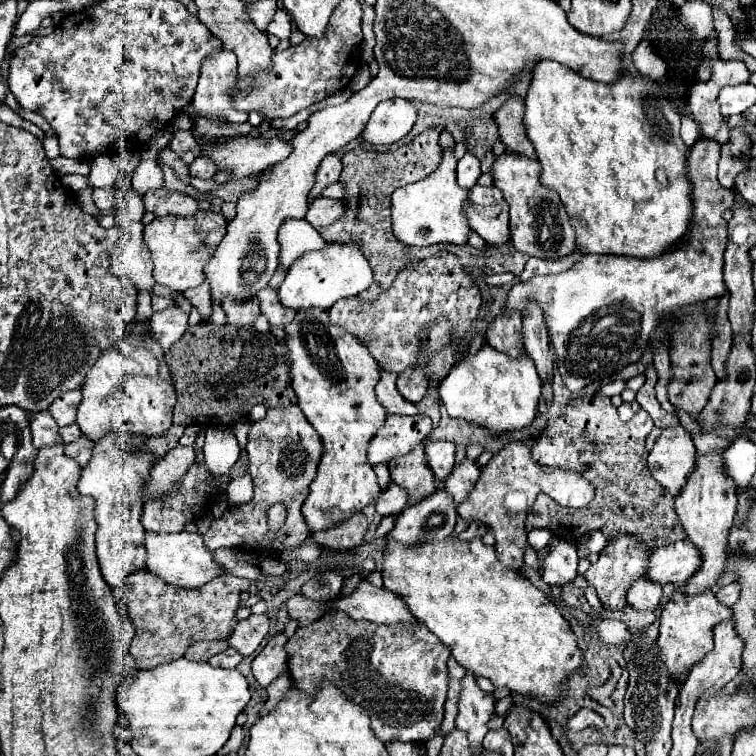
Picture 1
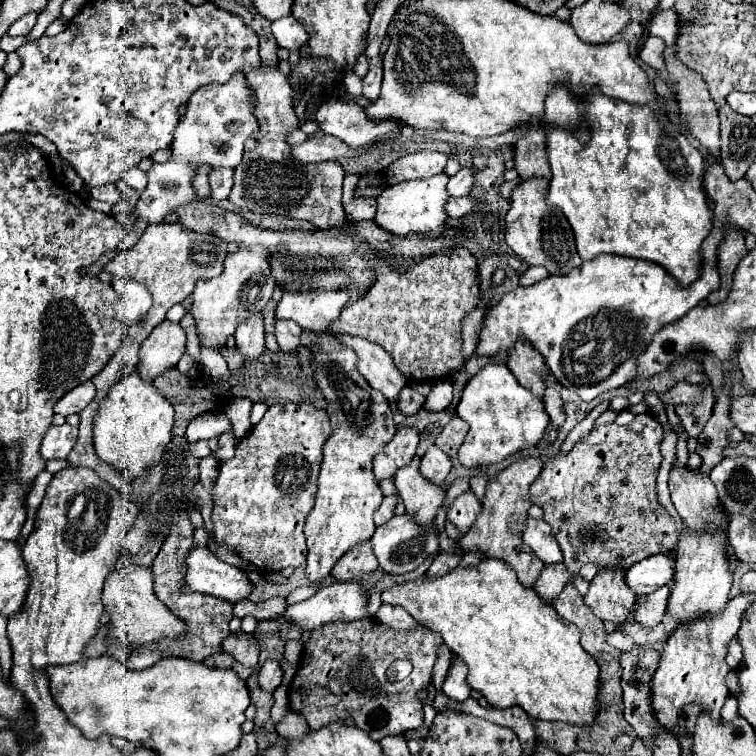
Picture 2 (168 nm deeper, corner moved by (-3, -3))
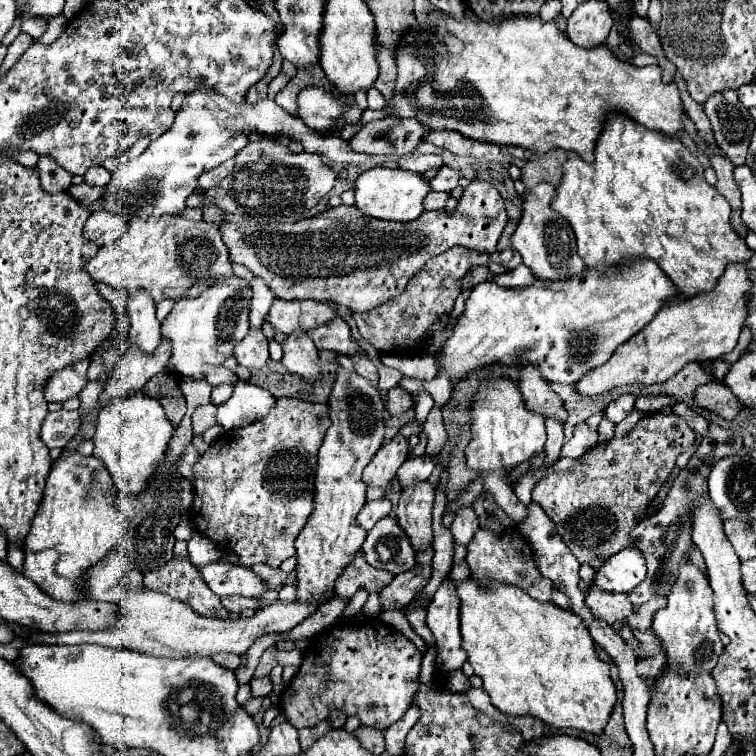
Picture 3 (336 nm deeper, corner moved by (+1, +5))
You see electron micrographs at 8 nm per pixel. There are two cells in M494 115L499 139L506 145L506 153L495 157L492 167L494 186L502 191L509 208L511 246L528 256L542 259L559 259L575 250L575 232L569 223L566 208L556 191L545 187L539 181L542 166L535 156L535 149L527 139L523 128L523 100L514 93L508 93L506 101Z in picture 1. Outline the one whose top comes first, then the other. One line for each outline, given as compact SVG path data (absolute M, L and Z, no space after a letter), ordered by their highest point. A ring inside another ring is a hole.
M508 93L506 101L494 115L499 139L511 153L525 154L530 159L537 159L531 141L527 139L523 128L523 100L514 93Z
M506 153L495 157L492 167L494 186L502 191L509 208L511 246L528 256L542 259L559 259L575 250L575 232L569 223L566 208L556 191L545 187L539 181L542 166L537 159L525 154Z

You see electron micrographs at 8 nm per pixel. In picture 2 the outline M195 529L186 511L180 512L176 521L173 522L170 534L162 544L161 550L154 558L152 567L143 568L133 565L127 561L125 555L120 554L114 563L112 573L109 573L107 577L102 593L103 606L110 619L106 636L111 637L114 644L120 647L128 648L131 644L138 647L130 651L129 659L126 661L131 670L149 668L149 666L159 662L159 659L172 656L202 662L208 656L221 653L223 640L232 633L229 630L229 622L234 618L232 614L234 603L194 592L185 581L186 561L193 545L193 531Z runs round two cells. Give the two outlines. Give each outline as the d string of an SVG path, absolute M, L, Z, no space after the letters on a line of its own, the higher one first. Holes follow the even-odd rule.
M186 511L180 512L151 567L157 599L165 603L174 614L185 619L185 623L188 623L189 633L180 639L162 639L130 651L126 663L131 670L149 668L149 666L159 662L159 659L172 656L202 662L208 656L221 653L223 651L223 640L232 633L229 630L229 622L234 618L232 614L234 603L215 598L215 596L194 592L185 581L186 561L193 545L193 531L195 529Z
M118 555L117 561L114 563L112 573L109 573L105 582L102 593L103 606L105 612L107 612L110 619L109 626L107 626L108 632L106 636L111 637L115 645L130 647L131 644L137 647L150 645L162 639L180 639L186 637L189 633L188 623L185 623L185 619L181 619L174 614L165 603L157 599L157 595L154 591L154 582L151 567L143 568L136 566L127 561L125 555Z

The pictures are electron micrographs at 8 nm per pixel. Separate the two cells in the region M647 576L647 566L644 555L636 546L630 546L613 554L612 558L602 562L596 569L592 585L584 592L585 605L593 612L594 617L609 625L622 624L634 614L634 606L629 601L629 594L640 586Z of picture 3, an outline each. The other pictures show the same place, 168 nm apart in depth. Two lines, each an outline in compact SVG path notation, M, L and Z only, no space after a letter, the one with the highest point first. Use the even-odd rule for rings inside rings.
M636 546L613 554L596 569L592 585L609 593L628 593L640 586L647 576L644 555Z
M591 585L584 592L585 605L594 617L609 625L622 624L634 614L634 606L629 601L628 593L609 593Z

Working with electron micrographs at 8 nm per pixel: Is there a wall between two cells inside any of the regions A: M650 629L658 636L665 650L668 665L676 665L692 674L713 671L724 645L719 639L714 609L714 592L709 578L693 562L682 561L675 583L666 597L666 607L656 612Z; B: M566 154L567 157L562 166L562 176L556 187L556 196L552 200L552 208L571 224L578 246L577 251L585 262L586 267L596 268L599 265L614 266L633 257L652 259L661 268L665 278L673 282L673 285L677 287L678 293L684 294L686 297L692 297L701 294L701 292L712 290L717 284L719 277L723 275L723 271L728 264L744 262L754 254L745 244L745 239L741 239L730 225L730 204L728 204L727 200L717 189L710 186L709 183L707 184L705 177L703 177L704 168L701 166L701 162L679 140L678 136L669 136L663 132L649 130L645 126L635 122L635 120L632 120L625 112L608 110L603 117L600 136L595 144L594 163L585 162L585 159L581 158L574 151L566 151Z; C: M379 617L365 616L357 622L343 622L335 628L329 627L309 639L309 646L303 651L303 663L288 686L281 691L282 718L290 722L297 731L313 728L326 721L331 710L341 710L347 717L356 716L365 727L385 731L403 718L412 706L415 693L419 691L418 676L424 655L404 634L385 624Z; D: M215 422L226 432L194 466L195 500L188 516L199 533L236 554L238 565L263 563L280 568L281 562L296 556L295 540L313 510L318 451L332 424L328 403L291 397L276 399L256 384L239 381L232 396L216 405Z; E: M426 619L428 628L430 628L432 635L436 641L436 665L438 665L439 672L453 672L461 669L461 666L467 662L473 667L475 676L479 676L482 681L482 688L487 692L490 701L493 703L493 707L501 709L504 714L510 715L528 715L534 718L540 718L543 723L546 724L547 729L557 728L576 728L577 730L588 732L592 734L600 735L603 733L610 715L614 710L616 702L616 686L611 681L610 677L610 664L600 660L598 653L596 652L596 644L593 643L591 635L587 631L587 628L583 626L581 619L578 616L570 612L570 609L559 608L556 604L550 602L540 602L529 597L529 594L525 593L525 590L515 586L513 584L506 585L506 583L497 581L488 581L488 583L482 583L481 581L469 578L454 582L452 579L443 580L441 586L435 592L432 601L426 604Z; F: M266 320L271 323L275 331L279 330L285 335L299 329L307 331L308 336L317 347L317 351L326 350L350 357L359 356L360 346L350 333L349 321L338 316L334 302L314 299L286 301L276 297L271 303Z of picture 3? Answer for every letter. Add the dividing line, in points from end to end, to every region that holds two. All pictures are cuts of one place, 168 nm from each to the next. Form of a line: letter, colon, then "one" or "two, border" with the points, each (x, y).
A: one
B: one
C: one
D: two, border (276, 399), (271, 409), (263, 417), (237, 427), (234, 430), (226, 431)
E: two, border (454, 582), (455, 593), (459, 601), (461, 646), (468, 659)
F: two, border (337, 316), (322, 323), (307, 331)

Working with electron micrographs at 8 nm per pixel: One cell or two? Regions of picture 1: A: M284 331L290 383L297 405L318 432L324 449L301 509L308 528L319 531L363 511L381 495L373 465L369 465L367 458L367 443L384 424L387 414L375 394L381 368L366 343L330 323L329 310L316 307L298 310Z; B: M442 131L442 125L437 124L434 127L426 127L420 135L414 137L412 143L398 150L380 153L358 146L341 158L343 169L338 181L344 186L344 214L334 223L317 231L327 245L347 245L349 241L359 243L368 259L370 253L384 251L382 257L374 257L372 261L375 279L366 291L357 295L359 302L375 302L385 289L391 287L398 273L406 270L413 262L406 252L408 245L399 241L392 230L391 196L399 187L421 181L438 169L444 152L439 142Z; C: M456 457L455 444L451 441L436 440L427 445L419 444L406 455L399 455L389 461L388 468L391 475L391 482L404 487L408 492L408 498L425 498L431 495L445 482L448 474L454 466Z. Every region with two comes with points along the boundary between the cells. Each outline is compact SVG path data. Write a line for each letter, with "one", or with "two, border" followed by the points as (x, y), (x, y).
A: one
B: one
C: two, border (425, 445), (424, 452), (429, 468), (441, 483)

